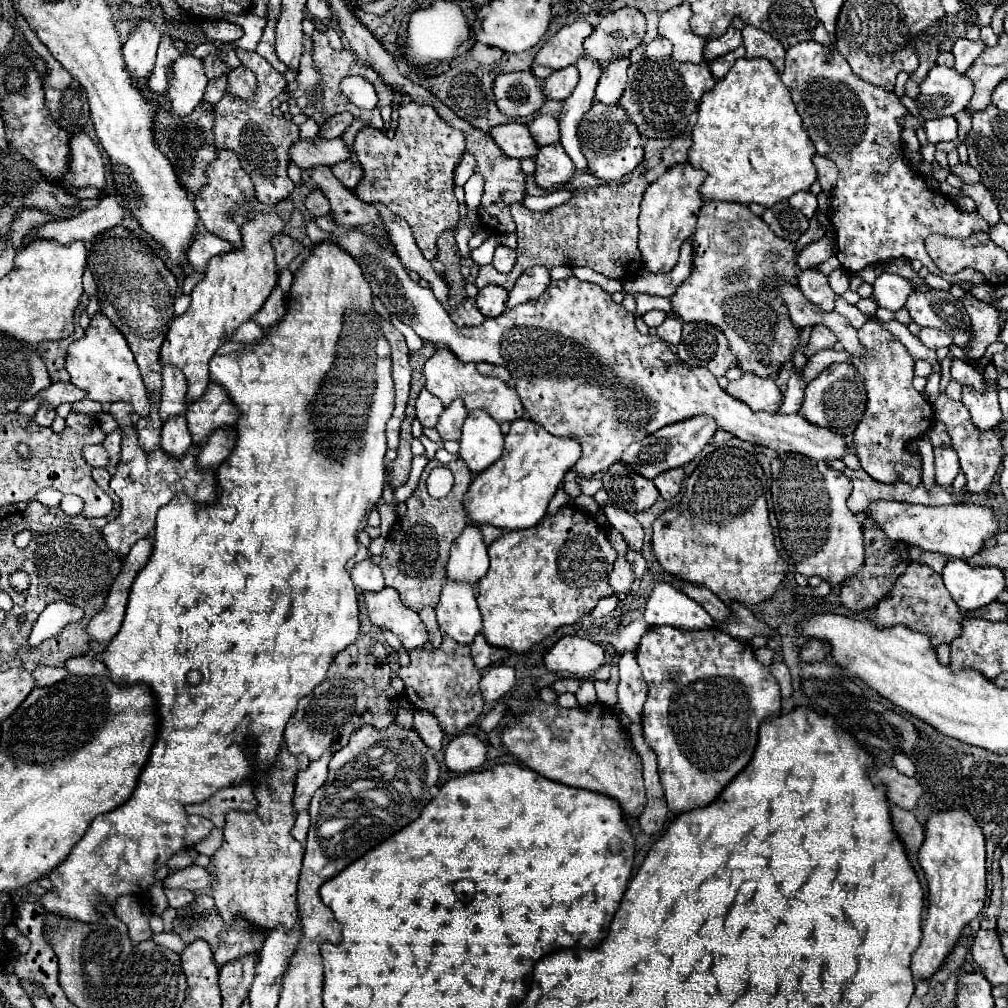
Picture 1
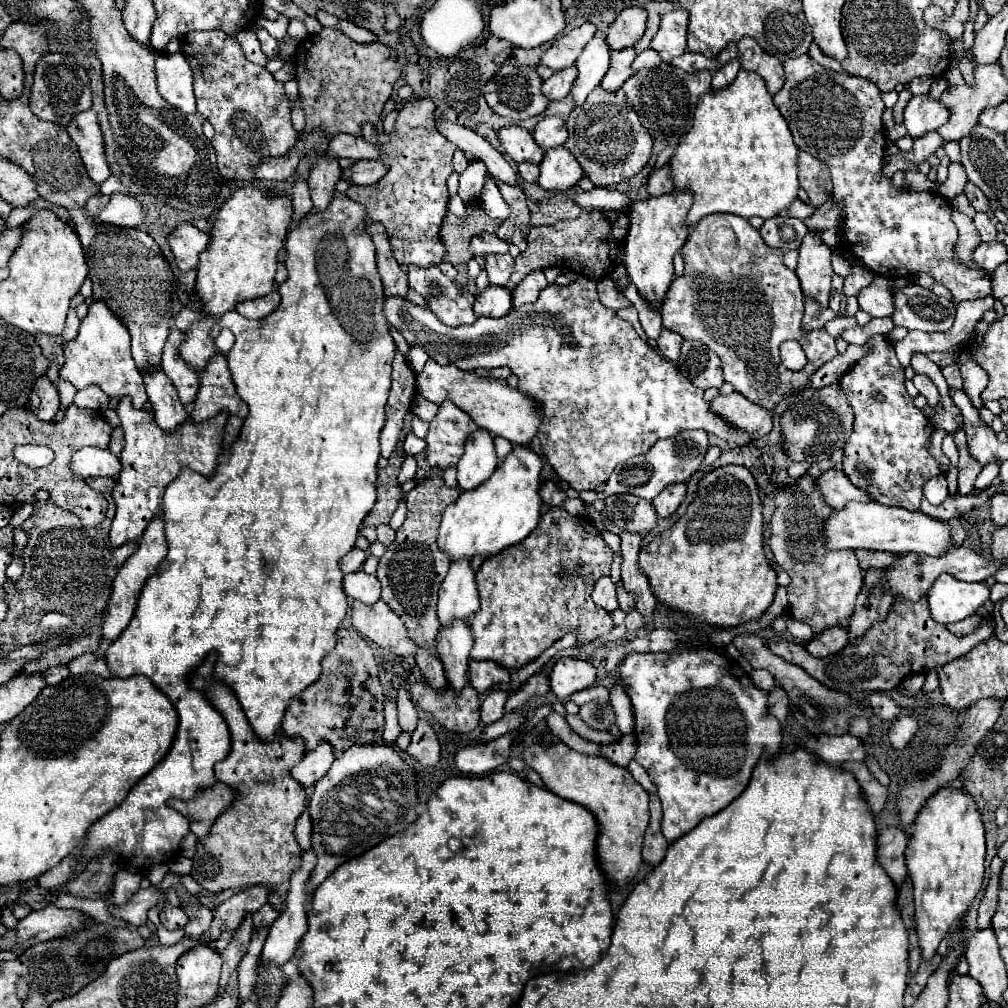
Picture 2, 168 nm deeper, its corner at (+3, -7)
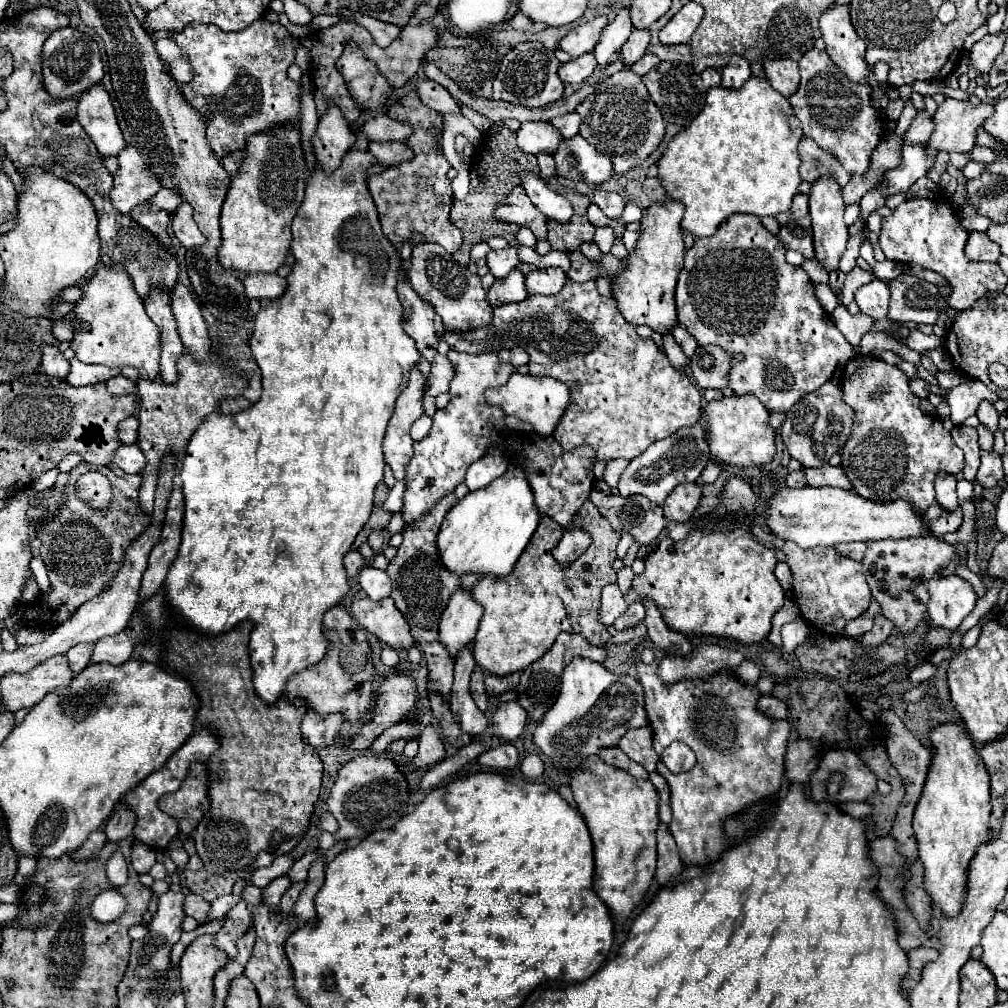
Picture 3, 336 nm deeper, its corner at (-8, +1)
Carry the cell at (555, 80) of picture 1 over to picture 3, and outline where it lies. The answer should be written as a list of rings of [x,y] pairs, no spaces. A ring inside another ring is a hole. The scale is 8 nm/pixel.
[[[587,53],[587,55],[581,55],[577,59],[571,59],[571,61],[563,63],[559,67],[559,79],[563,83],[579,85],[579,83],[587,81],[587,77],[595,71],[595,67],[597,67],[597,61],[595,61],[593,53]]]

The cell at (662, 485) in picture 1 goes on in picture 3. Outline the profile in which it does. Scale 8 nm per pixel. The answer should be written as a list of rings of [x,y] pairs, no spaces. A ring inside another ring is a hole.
[[[685,483],[685,485],[677,485],[677,489],[669,493],[669,497],[661,507],[667,519],[685,523],[695,511],[699,499],[701,499],[701,487],[697,483]]]

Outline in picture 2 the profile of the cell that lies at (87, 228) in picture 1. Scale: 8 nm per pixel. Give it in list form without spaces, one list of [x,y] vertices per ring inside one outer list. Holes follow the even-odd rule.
[[[116,193],[110,197],[110,203],[100,211],[100,215],[96,215],[96,219],[118,227],[138,227],[146,219],[146,211],[136,199]]]

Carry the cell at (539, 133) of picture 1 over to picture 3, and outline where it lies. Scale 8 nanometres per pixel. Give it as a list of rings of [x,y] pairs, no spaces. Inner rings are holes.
[[[571,111],[571,113],[565,113],[561,117],[555,117],[551,121],[551,125],[565,137],[565,139],[571,139],[573,135],[579,133],[579,125],[581,125],[581,117],[577,115],[577,111]]]

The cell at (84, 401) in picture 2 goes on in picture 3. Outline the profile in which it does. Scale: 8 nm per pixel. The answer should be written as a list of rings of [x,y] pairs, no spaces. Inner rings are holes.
[[[117,375],[117,377],[107,379],[105,385],[107,385],[107,391],[109,391],[111,395],[129,395],[129,393],[135,393],[135,391],[137,391],[135,383],[129,381],[129,379],[123,377],[123,375]]]

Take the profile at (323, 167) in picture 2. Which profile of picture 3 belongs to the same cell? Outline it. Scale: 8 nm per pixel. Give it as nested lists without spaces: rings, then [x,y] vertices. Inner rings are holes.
[[[331,105],[327,115],[319,119],[319,127],[313,137],[317,169],[323,173],[333,173],[353,143],[355,135],[349,129],[349,123],[343,119],[343,113]]]

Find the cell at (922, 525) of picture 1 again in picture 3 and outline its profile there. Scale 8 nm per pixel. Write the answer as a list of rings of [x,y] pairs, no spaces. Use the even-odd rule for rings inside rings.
[[[833,487],[783,489],[775,493],[767,509],[767,525],[779,539],[791,539],[799,547],[827,547],[851,541],[907,539],[927,535],[929,527],[905,499],[877,503],[859,497],[855,491]]]

